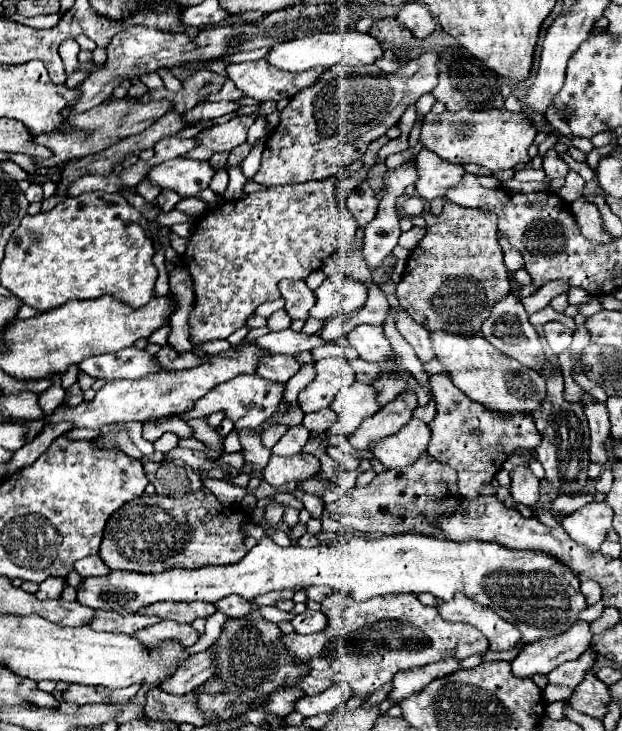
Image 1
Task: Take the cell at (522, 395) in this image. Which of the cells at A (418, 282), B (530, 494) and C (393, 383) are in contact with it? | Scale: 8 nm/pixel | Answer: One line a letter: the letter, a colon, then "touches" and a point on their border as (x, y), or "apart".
A: touches (455, 332)
B: apart
C: apart

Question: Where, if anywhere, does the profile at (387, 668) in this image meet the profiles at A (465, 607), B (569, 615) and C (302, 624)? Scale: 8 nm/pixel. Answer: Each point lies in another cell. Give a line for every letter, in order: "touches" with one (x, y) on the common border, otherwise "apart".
A: touches (466, 623)
B: touches (371, 597)
C: touches (317, 631)

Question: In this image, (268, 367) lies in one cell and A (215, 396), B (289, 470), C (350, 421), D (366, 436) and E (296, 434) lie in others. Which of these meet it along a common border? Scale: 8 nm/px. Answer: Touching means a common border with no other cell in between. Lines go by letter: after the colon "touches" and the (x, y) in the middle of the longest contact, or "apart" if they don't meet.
A: touches (268, 379)
B: apart
C: apart
D: apart
E: apart

